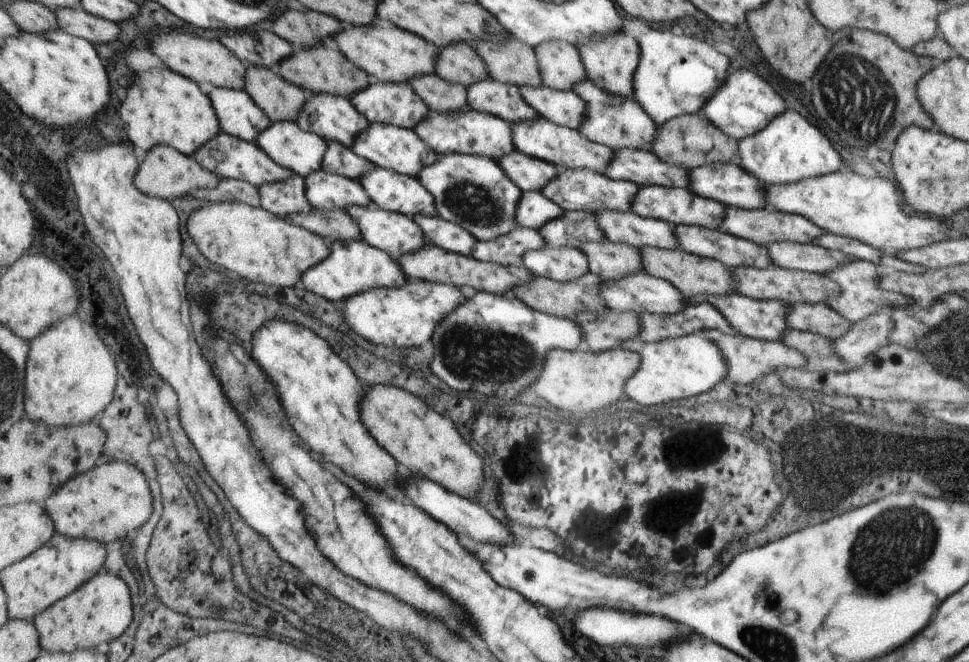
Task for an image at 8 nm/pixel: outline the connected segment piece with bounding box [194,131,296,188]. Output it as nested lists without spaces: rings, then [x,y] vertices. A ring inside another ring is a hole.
[[[222,132],[216,139],[210,140],[204,147],[201,147],[195,154],[195,158],[220,178],[241,179],[250,182],[259,188],[265,183],[276,183],[286,181],[296,172],[280,165],[274,157],[262,149],[256,142],[243,140],[242,137],[231,136],[230,133]]]

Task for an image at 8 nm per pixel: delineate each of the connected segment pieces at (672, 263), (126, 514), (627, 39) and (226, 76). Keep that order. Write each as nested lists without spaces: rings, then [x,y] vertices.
[[[643,247],[639,250],[642,254],[643,271],[651,276],[670,281],[683,297],[691,298],[698,294],[726,295],[736,293],[737,288],[733,280],[732,270],[715,259],[700,257],[694,253],[685,252],[683,249],[660,249],[657,247]]]
[[[105,459],[86,474],[78,475],[74,480],[61,488],[50,499],[43,502],[51,517],[55,520],[57,532],[74,536],[74,538],[98,538],[100,542],[108,544],[115,540],[131,539],[143,526],[146,526],[154,516],[154,496],[152,496],[151,482],[147,473],[138,465],[130,461],[112,461]]]
[[[617,31],[599,39],[588,39],[576,48],[579,50],[579,56],[582,58],[584,66],[586,66],[587,77],[591,81],[609,93],[634,98],[634,75],[641,53],[638,42],[630,34]]]
[[[172,32],[172,34],[155,36],[150,45],[152,45],[152,51],[162,58],[167,67],[192,78],[206,88],[216,86],[247,89],[249,64],[244,63],[221,40],[203,38],[193,32]]]

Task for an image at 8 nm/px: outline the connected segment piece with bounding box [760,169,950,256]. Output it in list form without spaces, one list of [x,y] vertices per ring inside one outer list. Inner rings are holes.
[[[846,169],[792,183],[760,182],[769,208],[806,217],[826,233],[858,240],[885,255],[898,256],[900,252],[949,239],[946,228],[950,228],[945,222],[902,212],[898,190],[883,173],[866,178]]]

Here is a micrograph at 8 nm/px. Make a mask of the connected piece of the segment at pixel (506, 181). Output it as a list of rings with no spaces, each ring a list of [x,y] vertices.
[[[470,153],[438,155],[432,165],[422,169],[418,180],[432,194],[438,216],[462,225],[478,241],[496,239],[518,226],[515,209],[522,199],[523,190],[493,159]]]

